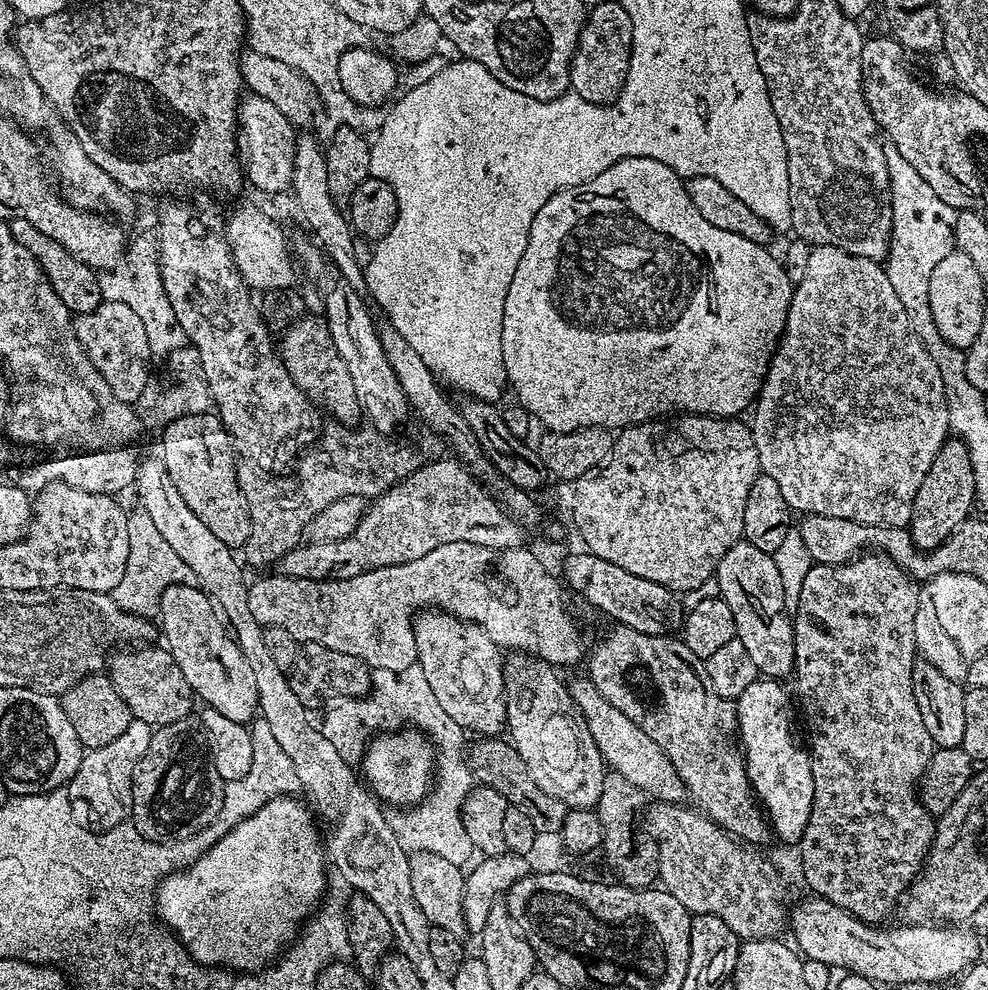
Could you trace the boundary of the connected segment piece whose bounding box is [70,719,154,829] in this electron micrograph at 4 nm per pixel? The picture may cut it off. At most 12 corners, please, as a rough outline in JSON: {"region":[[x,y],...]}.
{"region":[[153,725],[85,751],[70,781],[105,829],[132,815],[132,775]]}

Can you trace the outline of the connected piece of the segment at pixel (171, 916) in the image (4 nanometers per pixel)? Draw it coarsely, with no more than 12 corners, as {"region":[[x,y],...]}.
{"region":[[274,797],[156,885],[197,964],[259,973],[326,892],[303,799]]}

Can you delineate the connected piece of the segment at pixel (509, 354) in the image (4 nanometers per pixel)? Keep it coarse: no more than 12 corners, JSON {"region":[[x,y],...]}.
{"region":[[628,156],[534,214],[502,362],[550,432],[760,395],[794,287]]}

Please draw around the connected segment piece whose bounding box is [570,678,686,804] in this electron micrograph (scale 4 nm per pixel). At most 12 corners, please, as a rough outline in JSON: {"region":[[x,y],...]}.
{"region":[[587,678],[571,681],[605,765],[645,797],[680,804],[670,758]]}

